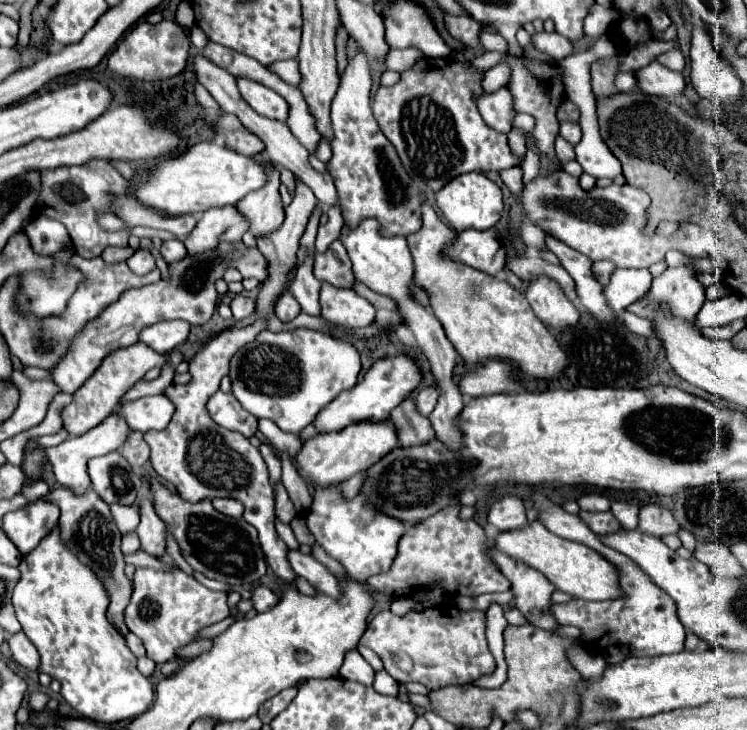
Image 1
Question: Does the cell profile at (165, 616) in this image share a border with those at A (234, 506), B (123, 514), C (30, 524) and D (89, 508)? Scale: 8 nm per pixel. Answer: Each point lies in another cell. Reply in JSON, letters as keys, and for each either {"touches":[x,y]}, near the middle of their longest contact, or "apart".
{"A":"apart","B":"apart","C":"apart","D":{"touches":[126,606]}}

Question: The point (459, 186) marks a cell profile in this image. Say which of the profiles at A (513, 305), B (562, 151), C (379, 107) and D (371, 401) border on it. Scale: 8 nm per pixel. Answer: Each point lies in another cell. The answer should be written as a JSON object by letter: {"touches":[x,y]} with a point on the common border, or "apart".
{"A":{"touches":[444,219]},"B":"apart","C":{"touches":[457,176]},"D":"apart"}

